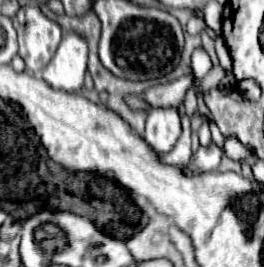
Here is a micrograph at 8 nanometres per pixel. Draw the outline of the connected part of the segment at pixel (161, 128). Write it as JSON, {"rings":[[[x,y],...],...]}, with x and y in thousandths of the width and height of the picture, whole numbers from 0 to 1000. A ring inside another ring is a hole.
{"rings":[[[663,401],[564,408],[549,528],[595,573],[640,573],[686,513],[686,438]]]}

